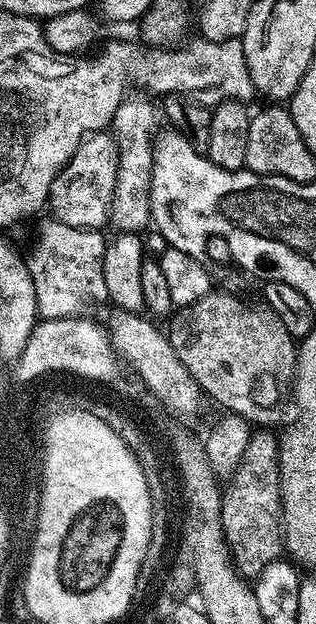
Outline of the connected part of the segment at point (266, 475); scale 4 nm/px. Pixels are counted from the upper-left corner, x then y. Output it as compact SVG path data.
M252 432L240 465L222 490L220 507L220 522L224 524L227 550L235 565L235 572L244 579L254 578L265 571L269 563L284 556L280 487L279 437L271 433Z

